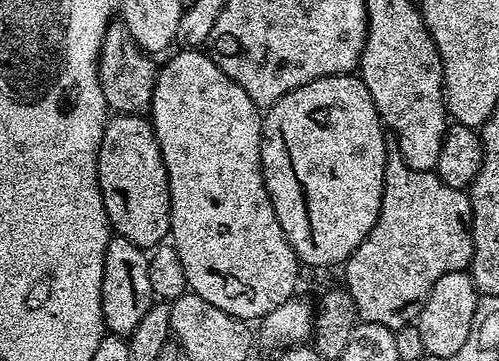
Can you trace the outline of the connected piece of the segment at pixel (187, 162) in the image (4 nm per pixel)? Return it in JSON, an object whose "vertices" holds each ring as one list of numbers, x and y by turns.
{"vertices":[[182,49,179,55,174,55,165,64,161,64,158,73,158,83,154,87,154,96,150,102,149,118,154,125,154,132,160,145,160,153,164,157,164,165,168,173,170,186,170,233,176,253,180,253,180,261,184,264,184,277,186,286,191,292,204,301,212,301,216,309,224,309,224,313,234,315,243,321,261,320,263,315,272,313,284,301,288,301,294,294,294,286,298,283,298,267,300,260,294,254,292,245,286,239,284,229,280,229,280,221,272,209,272,201,268,197,266,182,262,176,262,120,260,108,251,101,248,93,227,77,219,67,210,59,209,54,198,49]]}

